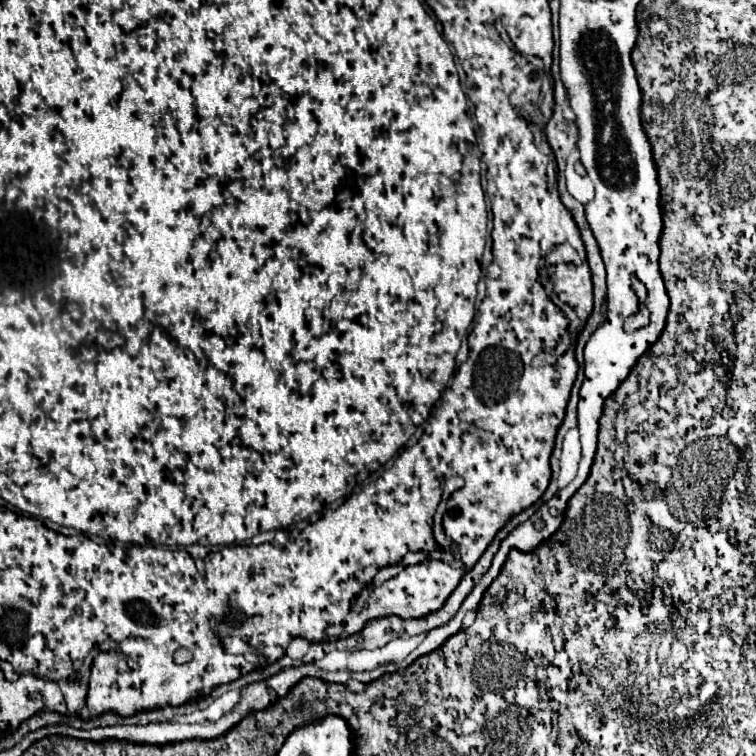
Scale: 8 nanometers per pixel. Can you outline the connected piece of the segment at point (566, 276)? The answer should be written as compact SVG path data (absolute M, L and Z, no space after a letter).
M586 260L580 266L556 264L550 276L554 276L554 292L558 298L572 306L580 320L586 320L592 312L592 280Z

